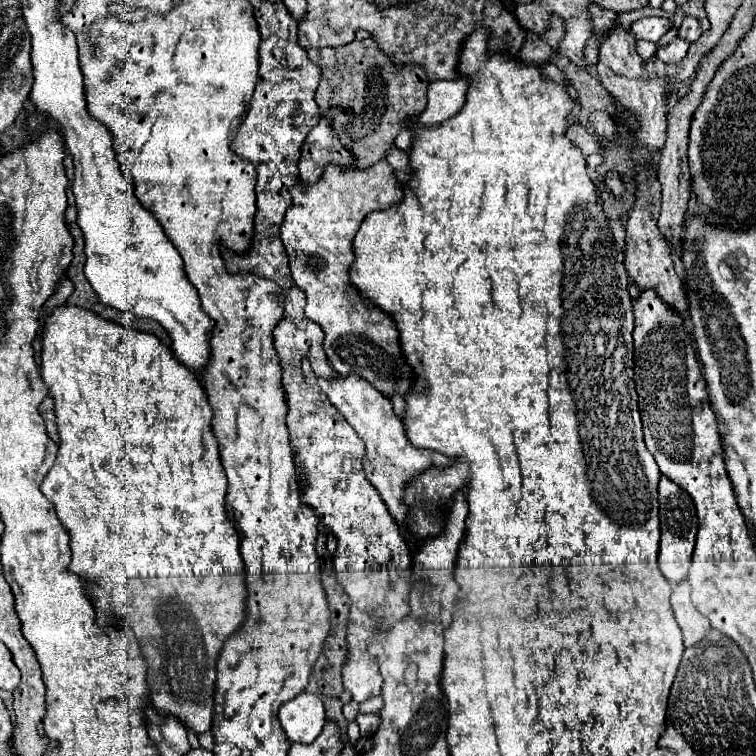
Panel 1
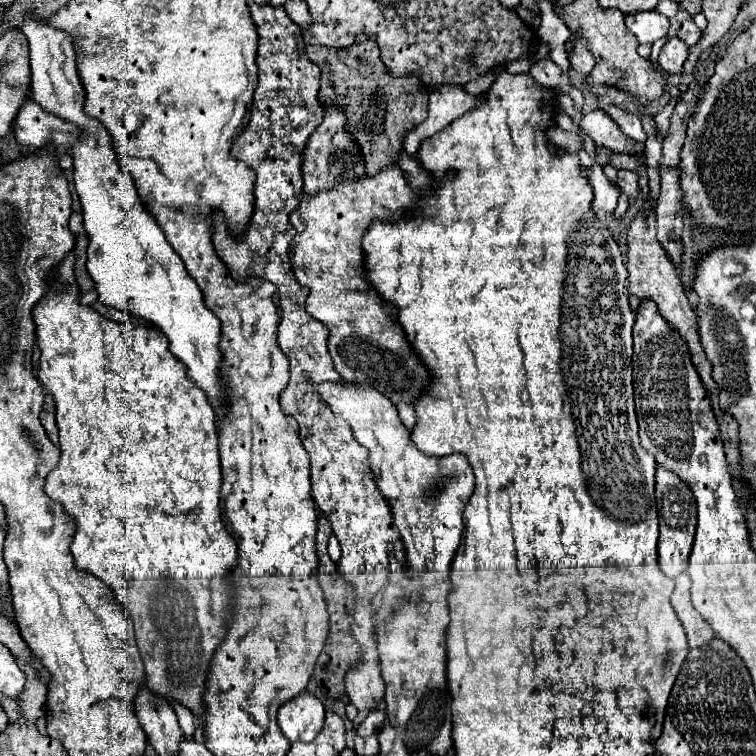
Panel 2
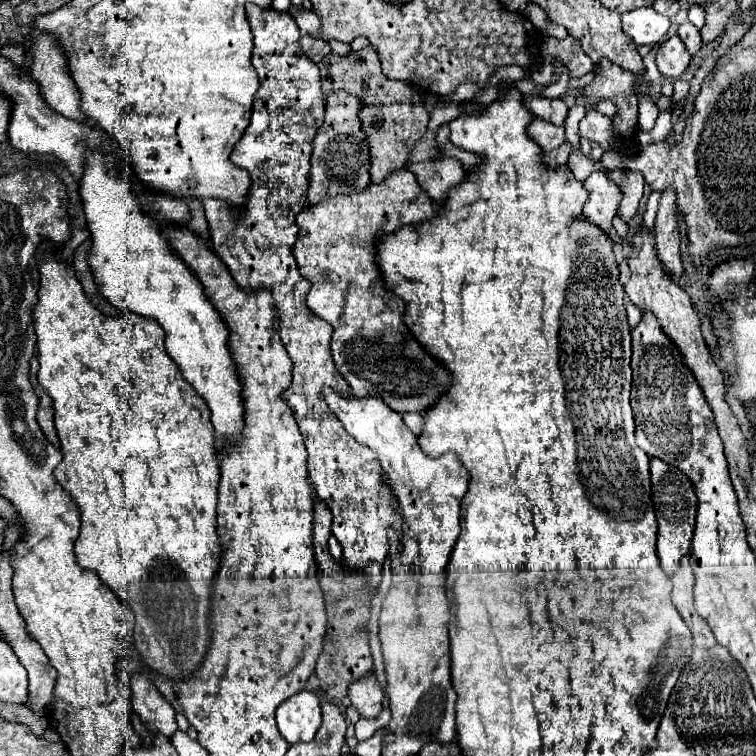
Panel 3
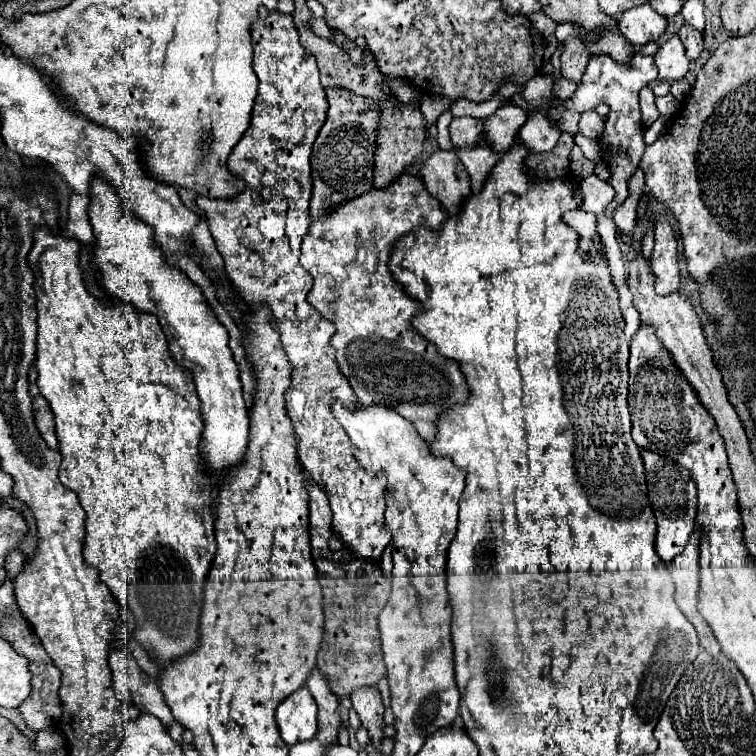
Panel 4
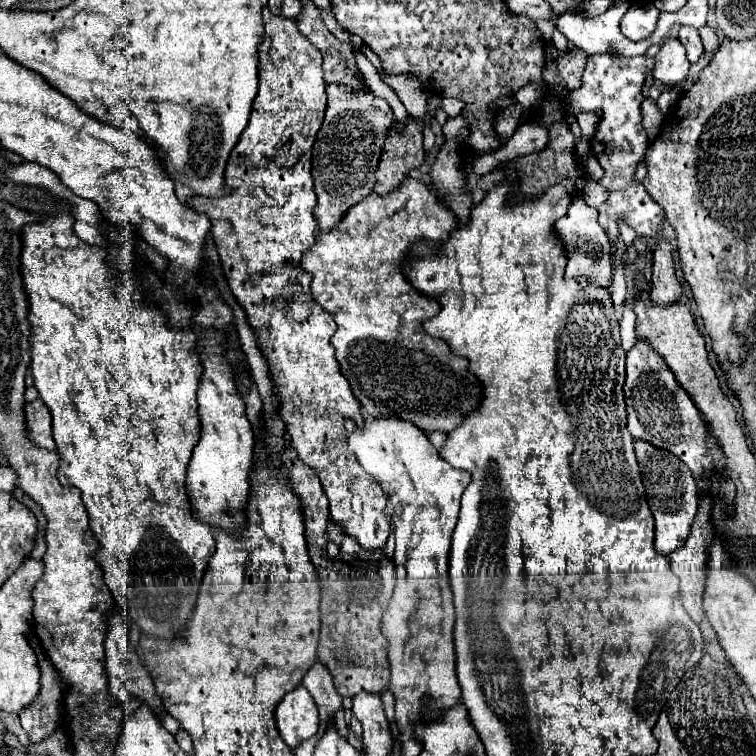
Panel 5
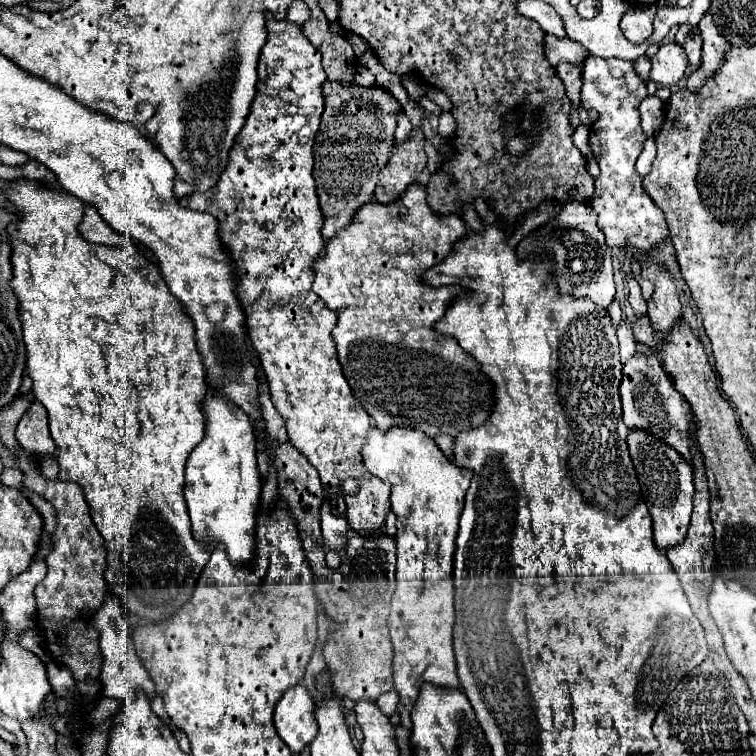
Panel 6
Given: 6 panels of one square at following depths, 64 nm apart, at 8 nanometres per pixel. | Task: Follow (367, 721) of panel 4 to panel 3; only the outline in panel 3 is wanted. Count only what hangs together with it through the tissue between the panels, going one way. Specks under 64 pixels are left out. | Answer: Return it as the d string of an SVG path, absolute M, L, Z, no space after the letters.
M372 672L360 680L354 680L348 686L348 698L364 718L374 718L382 710L384 690L380 688L380 684Z

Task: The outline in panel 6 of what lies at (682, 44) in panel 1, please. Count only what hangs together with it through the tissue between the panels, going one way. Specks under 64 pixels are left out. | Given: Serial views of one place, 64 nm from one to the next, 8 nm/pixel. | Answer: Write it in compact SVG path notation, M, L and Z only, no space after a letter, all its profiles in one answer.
M676 42L662 44L656 56L650 58L650 62L652 62L650 80L660 86L670 86L670 84L680 82L688 68L686 52Z

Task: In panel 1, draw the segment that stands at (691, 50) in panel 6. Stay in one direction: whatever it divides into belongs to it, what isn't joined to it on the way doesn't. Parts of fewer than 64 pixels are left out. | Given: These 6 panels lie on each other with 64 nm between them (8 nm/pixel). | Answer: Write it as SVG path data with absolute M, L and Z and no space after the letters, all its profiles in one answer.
M684 16L682 20L682 26L678 28L678 36L688 40L688 42L694 42L696 38L700 38L702 34L702 28L700 28L700 22L696 16Z

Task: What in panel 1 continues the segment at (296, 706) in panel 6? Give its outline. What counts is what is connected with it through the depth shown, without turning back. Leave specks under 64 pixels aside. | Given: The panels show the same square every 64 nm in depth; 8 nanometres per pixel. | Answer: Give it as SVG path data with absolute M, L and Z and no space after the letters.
M302 692L280 708L278 720L290 742L312 744L326 722L324 704L316 694Z

